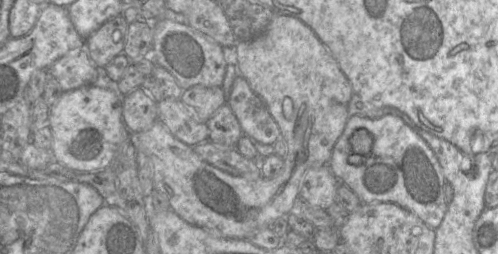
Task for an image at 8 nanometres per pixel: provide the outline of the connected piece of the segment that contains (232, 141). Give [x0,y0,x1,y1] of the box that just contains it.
[207,103,244,148]

